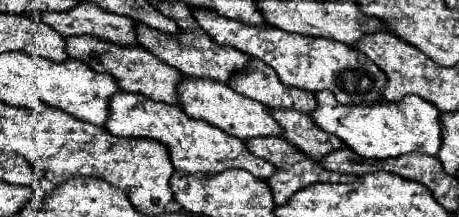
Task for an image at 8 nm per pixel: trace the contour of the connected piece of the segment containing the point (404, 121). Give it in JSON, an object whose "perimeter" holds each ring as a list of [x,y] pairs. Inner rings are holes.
{"perimeter":[[[317,92],[317,112],[311,114],[317,126],[325,132],[339,136],[353,152],[363,158],[395,158],[409,152],[419,152],[427,156],[437,156],[441,150],[441,110],[427,100],[417,96],[407,96],[405,100],[393,104],[377,104],[377,108],[343,106],[337,102],[333,92]]]}

